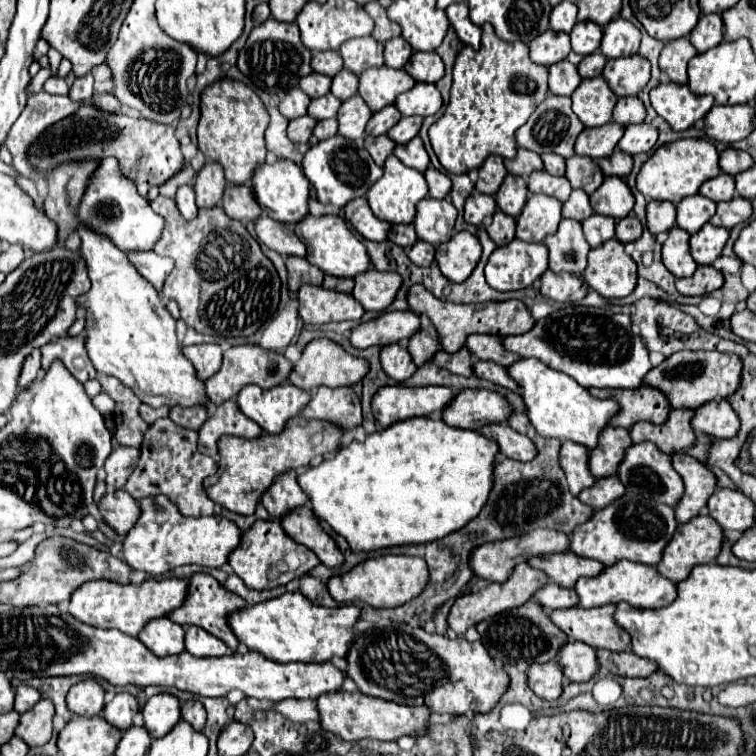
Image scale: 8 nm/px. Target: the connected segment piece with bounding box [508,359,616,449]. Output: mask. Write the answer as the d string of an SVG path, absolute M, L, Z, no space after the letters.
M518 359L508 367L508 375L518 383L528 419L534 425L536 433L542 437L554 437L560 441L568 439L592 449L598 443L598 433L616 413L614 401L592 397L572 377L546 367L538 359Z

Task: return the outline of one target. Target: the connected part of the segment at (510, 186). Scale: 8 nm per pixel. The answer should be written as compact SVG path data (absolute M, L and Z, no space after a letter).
M508 173L504 183L500 185L500 189L498 189L498 193L494 197L496 197L498 207L506 215L518 217L522 207L524 207L524 203L526 203L526 197L528 197L528 185L526 185L526 181L522 177Z

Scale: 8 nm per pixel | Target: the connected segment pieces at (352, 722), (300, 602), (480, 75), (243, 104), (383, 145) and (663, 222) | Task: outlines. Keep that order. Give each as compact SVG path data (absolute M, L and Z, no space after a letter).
M338 691L338 693L324 693L324 697L316 699L318 707L318 721L322 729L334 733L344 741L360 741L360 739L380 739L380 741L394 741L402 735L422 735L428 721L428 707L408 707L398 705L394 701L380 701L368 697L360 691Z
M284 593L280 597L234 611L228 617L228 625L240 643L272 661L324 663L334 655L346 657L346 651L354 639L352 627L358 621L358 615L360 609L356 605L328 609L310 603L302 593Z
M492 25L482 27L482 45L478 51L472 47L464 47L454 63L454 81L450 91L450 103L444 115L430 127L430 143L442 167L448 173L468 173L470 169L478 169L488 155L500 157L516 157L516 131L528 121L532 111L546 99L548 85L548 67L532 63L528 57L528 45L522 41L508 43L500 39Z
M220 81L200 95L200 123L198 123L198 149L206 159L218 161L224 167L226 181L240 185L250 181L252 171L264 163L266 145L264 129L268 125L268 111L260 97L242 81Z
M380 135L380 137L366 137L364 139L364 147L372 155L374 163L378 167L382 167L384 161L386 161L386 157L392 155L392 149L396 147L396 143L388 135Z
M650 201L646 207L648 231L658 235L660 231L670 231L676 223L676 205L670 201Z

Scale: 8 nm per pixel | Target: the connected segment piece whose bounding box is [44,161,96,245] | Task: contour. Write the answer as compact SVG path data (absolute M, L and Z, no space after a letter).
M64 163L52 169L48 175L48 197L44 201L44 211L58 225L58 245L70 237L78 227L78 205L84 195L86 177L94 171L96 163Z

